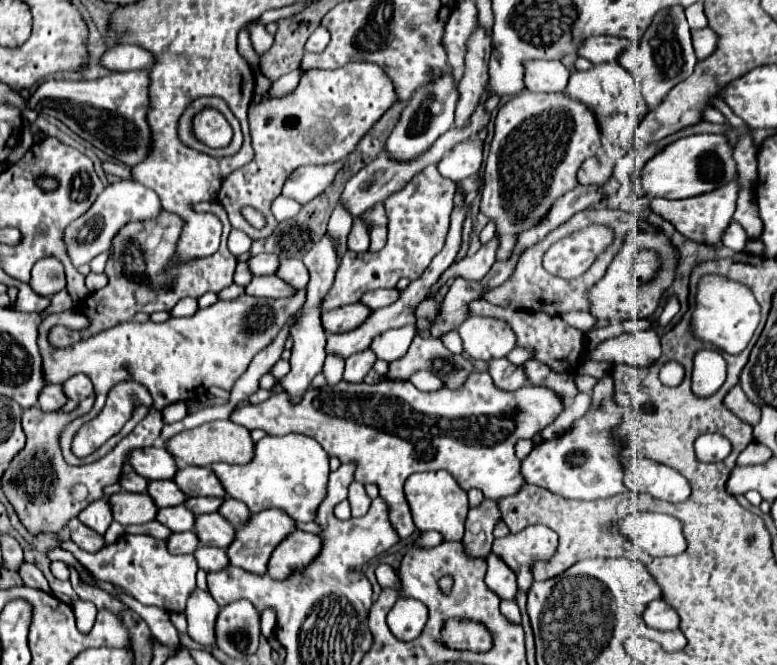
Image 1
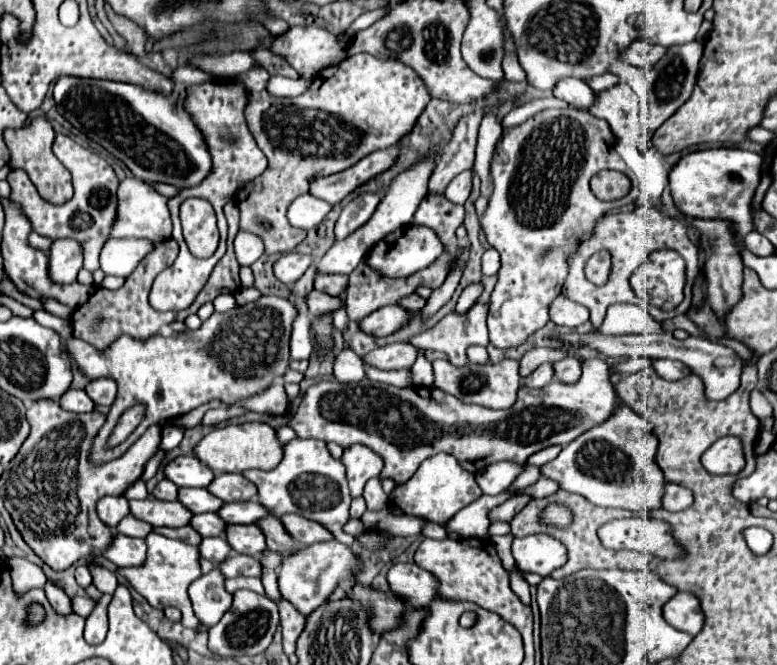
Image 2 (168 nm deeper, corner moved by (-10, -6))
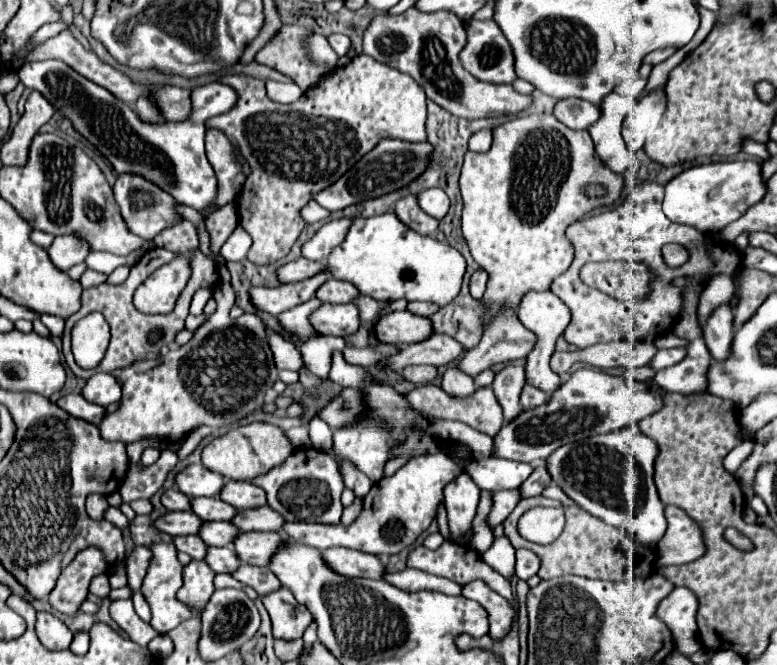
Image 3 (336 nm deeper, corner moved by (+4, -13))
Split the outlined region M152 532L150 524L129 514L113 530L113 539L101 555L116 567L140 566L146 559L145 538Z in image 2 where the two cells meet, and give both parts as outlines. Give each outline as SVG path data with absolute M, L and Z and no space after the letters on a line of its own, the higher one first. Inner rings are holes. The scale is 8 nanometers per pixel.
M129 514L124 519L121 519L115 531L126 535L126 537L145 539L148 533L152 532L152 527L150 524L145 523L145 521L140 521L134 515Z
M113 530L113 539L101 555L116 567L140 566L146 559L145 539L126 537Z

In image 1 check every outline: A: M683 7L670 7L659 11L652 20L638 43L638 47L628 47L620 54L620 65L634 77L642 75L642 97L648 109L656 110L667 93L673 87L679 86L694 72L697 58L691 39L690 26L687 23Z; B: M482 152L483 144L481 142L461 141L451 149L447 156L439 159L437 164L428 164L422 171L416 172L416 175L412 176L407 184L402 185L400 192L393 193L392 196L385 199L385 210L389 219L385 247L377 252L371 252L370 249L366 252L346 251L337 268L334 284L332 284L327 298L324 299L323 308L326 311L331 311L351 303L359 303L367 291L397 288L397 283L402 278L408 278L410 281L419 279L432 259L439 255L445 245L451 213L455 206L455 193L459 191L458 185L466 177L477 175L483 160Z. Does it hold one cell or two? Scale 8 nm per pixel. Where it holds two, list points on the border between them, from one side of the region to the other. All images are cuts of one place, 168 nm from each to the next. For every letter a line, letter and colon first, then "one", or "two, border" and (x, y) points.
A: one
B: two, border (437, 164), (437, 170), (457, 185)

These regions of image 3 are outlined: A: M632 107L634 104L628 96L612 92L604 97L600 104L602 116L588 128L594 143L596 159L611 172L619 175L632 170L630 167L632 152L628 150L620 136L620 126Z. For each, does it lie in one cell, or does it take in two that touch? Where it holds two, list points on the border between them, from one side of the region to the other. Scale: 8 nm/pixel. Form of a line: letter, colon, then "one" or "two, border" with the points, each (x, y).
A: one

